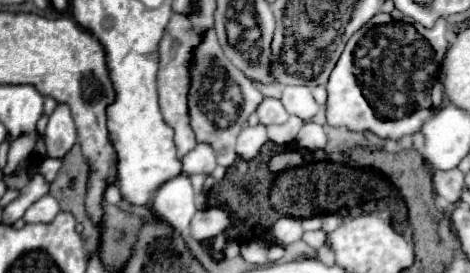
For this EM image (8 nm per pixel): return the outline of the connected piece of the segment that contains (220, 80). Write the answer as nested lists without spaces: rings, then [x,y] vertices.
[[[214,29],[204,33],[200,45],[192,51],[190,65],[190,89],[188,89],[188,117],[190,127],[198,141],[210,143],[216,151],[216,161],[222,167],[230,167],[236,161],[236,137],[246,123],[248,115],[256,111],[256,105],[264,101],[264,95],[248,81],[220,49]]]

